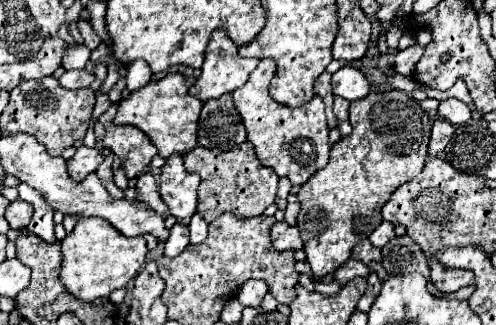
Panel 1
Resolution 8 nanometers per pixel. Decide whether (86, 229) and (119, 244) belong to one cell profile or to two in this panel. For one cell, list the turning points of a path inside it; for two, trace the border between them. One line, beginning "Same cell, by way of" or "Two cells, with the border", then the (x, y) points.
Same cell, by way of (106, 231)

